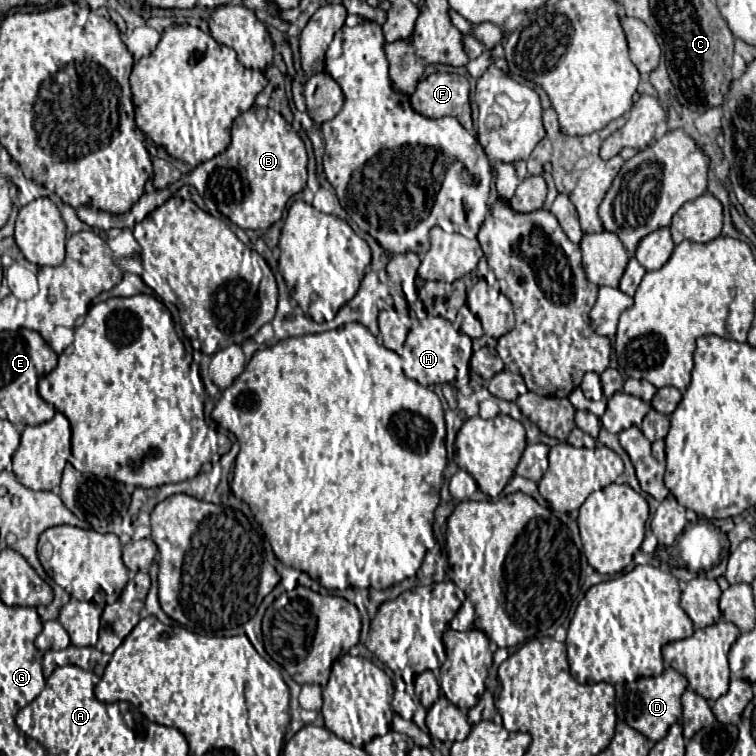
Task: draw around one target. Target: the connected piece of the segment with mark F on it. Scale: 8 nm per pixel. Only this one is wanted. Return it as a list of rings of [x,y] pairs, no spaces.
[[[432,73],[422,79],[416,91],[410,95],[414,111],[422,111],[424,117],[454,115],[468,131],[472,131],[470,117],[470,83],[456,73]]]

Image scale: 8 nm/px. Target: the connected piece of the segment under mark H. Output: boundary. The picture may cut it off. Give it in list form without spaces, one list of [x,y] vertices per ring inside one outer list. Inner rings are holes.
[[[426,317],[418,321],[406,337],[404,353],[402,353],[402,359],[404,359],[402,369],[408,379],[414,379],[424,387],[438,385],[438,383],[450,383],[450,381],[468,376],[471,356],[472,339],[468,335],[458,333],[452,323],[446,319]]]

